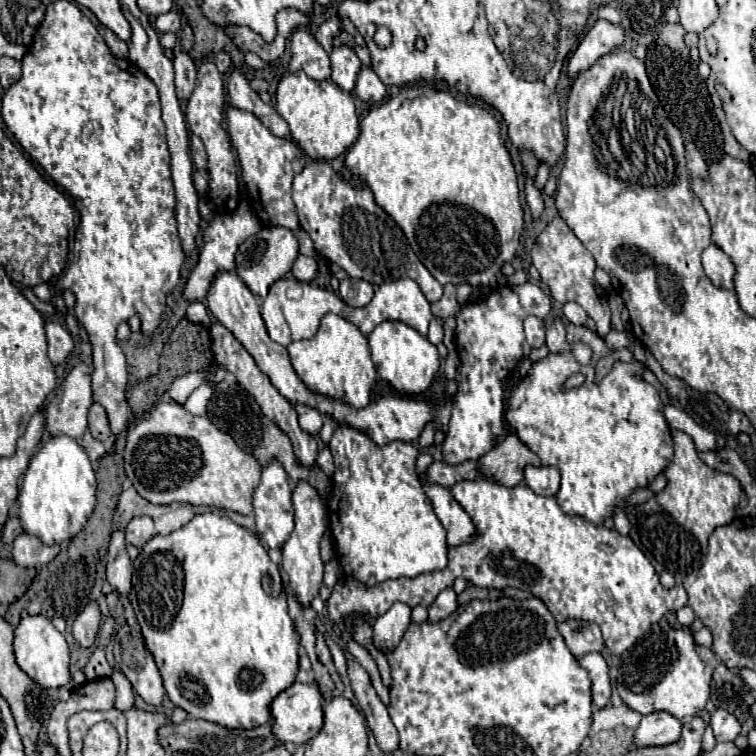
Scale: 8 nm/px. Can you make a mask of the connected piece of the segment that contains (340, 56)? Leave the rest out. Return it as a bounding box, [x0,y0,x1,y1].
[330,45,362,91]

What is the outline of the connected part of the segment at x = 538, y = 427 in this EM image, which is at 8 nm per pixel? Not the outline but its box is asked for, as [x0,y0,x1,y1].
[506,323,672,525]

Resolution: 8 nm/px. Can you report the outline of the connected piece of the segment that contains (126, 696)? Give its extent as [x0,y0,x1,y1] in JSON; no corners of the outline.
[112,671,136,711]

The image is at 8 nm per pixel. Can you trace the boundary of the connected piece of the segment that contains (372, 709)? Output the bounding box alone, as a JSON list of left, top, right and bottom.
[348,661,398,751]

